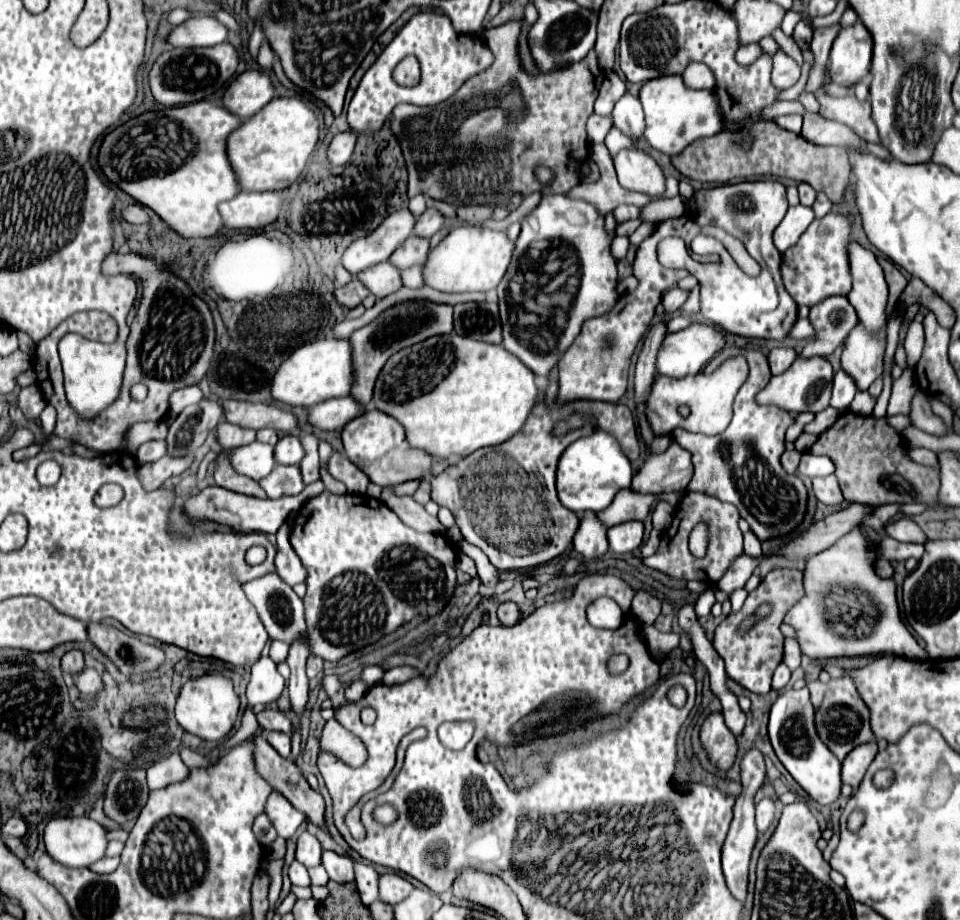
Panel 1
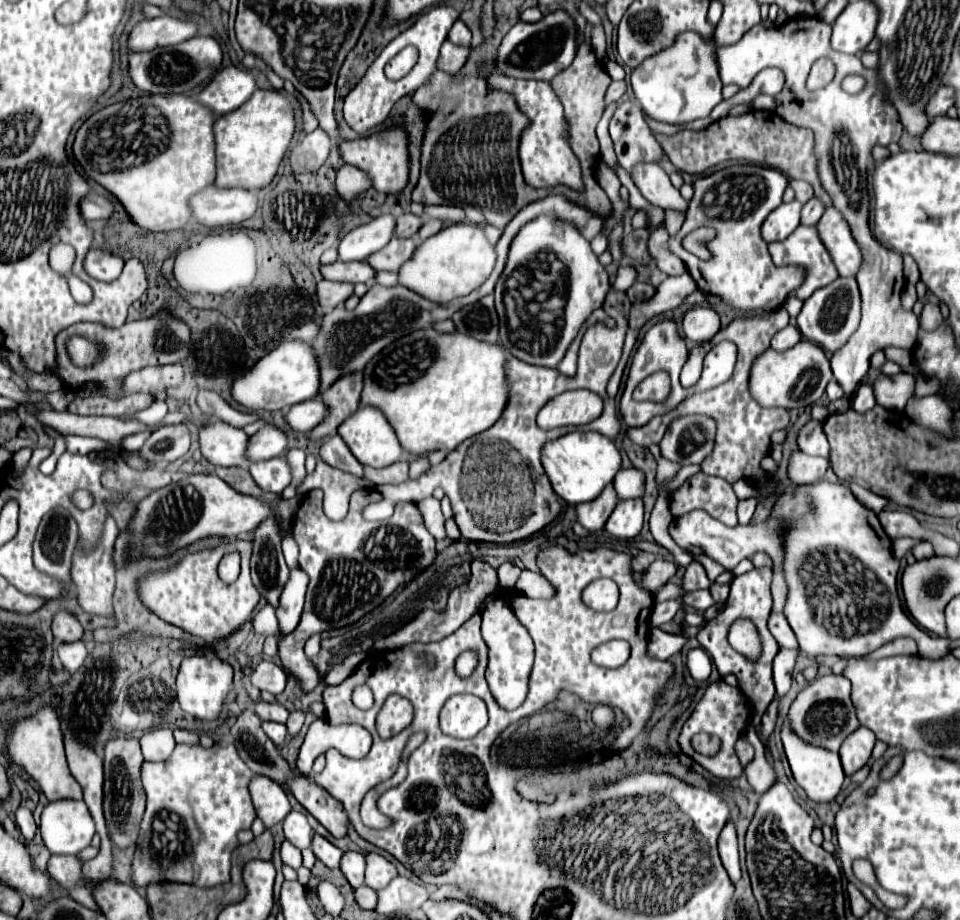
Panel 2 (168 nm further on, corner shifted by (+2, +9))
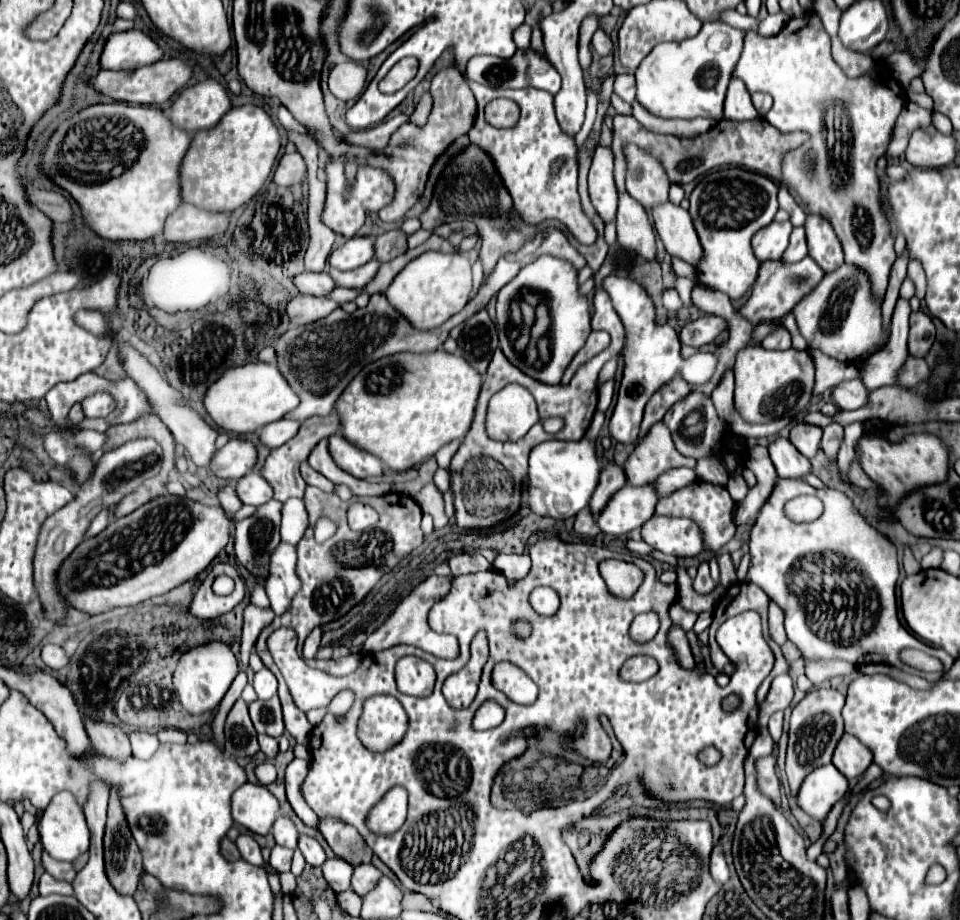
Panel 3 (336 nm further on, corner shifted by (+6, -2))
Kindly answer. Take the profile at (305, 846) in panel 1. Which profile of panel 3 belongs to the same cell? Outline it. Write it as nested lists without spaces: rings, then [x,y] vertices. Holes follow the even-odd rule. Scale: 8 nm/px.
[[[280,816],[272,826],[272,834],[274,834],[274,840],[278,846],[290,848],[290,850],[298,848],[298,830],[290,818]]]

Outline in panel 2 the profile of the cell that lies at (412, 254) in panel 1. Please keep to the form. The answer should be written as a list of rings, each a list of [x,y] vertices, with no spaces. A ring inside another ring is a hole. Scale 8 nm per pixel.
[[[392,237],[390,245],[386,245],[386,249],[380,249],[378,253],[374,253],[374,257],[368,257],[366,263],[374,265],[374,269],[384,269],[384,271],[398,271],[400,265],[404,261],[408,261],[414,253],[418,245],[418,239],[400,239],[400,237]]]

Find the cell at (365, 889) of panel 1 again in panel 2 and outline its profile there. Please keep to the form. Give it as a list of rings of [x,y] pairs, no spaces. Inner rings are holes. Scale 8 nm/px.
[[[346,851],[342,855],[340,861],[340,871],[344,873],[344,877],[348,879],[348,883],[358,889],[360,885],[364,885],[364,869],[366,869],[366,861],[364,855],[358,851]]]

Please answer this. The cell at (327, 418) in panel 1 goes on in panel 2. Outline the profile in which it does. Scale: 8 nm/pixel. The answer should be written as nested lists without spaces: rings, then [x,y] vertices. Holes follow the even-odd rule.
[[[310,399],[310,401],[302,401],[290,407],[284,413],[284,419],[290,425],[290,429],[308,433],[326,417],[326,413],[328,413],[328,407],[322,403],[322,399]]]

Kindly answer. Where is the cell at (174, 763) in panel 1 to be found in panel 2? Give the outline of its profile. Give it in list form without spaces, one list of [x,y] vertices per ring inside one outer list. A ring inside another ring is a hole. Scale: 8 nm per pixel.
[[[154,729],[150,733],[140,735],[142,755],[146,761],[166,761],[174,751],[174,737],[172,729]]]

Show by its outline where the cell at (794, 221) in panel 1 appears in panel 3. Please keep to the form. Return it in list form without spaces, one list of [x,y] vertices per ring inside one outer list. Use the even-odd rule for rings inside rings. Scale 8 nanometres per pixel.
[[[786,220],[786,222],[772,222],[766,228],[760,228],[754,234],[754,240],[752,240],[754,254],[760,258],[760,262],[782,258],[784,250],[788,248],[790,232],[792,232],[790,220]]]

